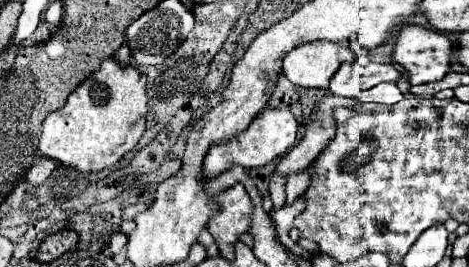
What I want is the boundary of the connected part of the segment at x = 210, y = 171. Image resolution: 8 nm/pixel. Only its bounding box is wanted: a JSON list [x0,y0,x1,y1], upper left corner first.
[204,105,298,179]

